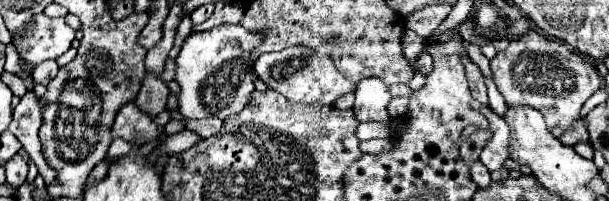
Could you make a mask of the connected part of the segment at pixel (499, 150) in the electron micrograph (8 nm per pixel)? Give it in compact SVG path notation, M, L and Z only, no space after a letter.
M476 99L472 101L472 107L478 107L486 119L490 121L490 131L494 133L494 137L486 143L486 147L482 149L480 161L488 167L488 171L496 171L504 165L504 161L508 159L508 145L510 145L510 129L506 125L506 121L502 117L498 117L496 113L492 113L488 107L482 107L480 103L476 103Z

